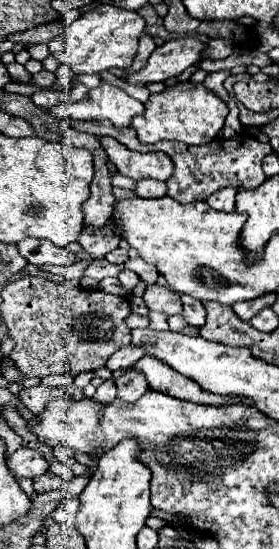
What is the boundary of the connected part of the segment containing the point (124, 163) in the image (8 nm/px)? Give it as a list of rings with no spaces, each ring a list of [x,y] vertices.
[[[108,136],[100,138],[100,144],[106,150],[108,158],[114,162],[114,166],[118,168],[118,172],[132,180],[154,178],[164,182],[174,172],[174,162],[164,152],[134,152]]]

